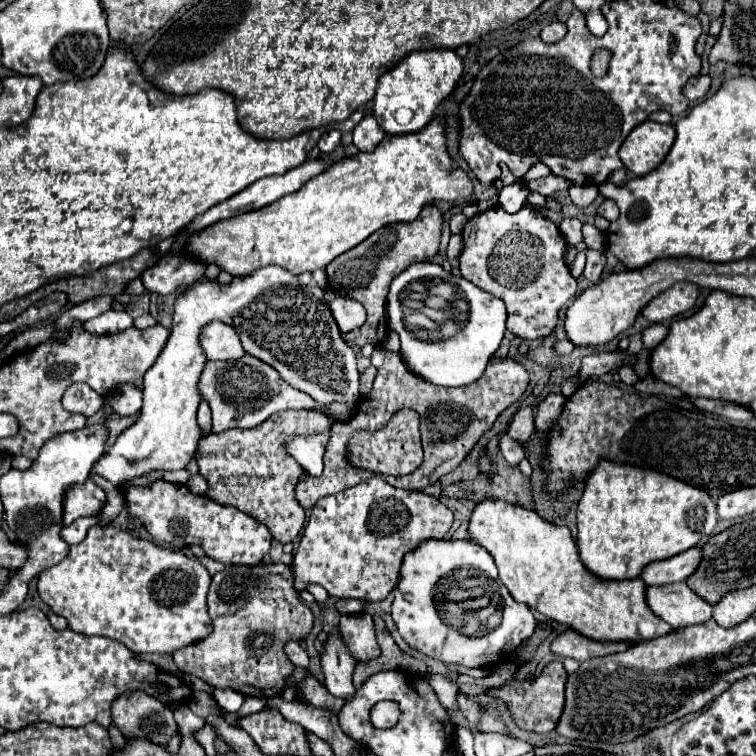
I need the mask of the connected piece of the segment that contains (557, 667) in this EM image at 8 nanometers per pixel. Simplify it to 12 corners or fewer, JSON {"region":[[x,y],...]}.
{"region":[[559,660],[531,680],[487,696],[503,700],[519,728],[549,734],[563,712]]}

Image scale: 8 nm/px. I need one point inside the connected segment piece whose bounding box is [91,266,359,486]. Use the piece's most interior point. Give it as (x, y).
(289, 327)

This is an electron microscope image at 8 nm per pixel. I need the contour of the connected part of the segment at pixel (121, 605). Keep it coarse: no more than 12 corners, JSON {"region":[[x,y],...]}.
{"region":[[93,526],[37,592],[135,654],[209,636],[195,558]]}

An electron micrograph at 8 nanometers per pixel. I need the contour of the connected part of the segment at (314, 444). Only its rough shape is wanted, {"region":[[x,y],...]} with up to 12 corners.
{"region":[[329,432],[295,436],[285,450],[311,476],[323,472]]}

